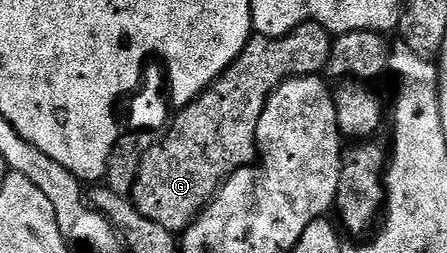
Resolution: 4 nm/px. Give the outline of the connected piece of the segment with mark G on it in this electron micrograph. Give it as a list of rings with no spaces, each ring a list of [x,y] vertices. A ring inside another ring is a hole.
[[[316,22],[302,24],[281,38],[254,36],[249,40],[246,48],[242,48],[238,60],[234,60],[234,64],[230,64],[223,76],[212,83],[203,94],[183,107],[177,113],[180,114],[177,118],[176,115],[173,117],[163,137],[146,152],[130,195],[138,212],[146,220],[154,220],[154,224],[161,225],[173,234],[187,230],[196,215],[216,197],[220,187],[232,173],[257,161],[258,120],[262,120],[262,112],[266,112],[266,104],[272,93],[294,76],[323,75],[332,59],[333,41],[333,35]]]

